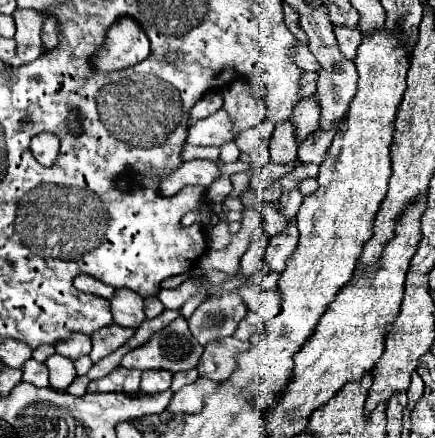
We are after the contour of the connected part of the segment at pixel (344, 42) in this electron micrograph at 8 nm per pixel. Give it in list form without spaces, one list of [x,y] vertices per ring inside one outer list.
[[[340,26],[340,28],[334,28],[334,34],[338,38],[338,46],[342,50],[342,54],[346,58],[354,58],[356,56],[356,50],[362,42],[362,34],[360,30],[356,28],[346,28],[346,26]]]

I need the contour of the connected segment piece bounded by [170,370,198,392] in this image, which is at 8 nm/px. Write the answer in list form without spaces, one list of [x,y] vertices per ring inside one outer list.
[[[188,370],[188,372],[176,372],[170,388],[172,388],[174,392],[178,392],[182,386],[196,382],[196,378],[198,378],[198,372],[196,372],[196,370]]]

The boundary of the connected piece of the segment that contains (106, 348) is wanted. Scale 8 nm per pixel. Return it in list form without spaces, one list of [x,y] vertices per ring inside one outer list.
[[[110,324],[106,328],[96,330],[96,334],[92,334],[92,352],[90,352],[92,362],[98,362],[100,358],[108,356],[110,352],[126,344],[134,332],[136,328],[124,328],[118,324]]]

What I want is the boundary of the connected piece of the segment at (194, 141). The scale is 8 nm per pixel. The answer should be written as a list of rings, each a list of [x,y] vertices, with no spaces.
[[[218,110],[212,116],[198,120],[194,126],[188,128],[186,140],[192,146],[222,146],[222,144],[234,140],[232,122],[230,122],[226,110]]]

